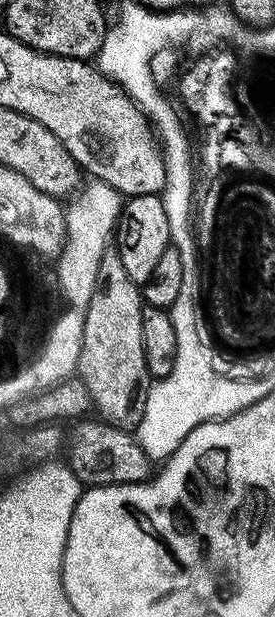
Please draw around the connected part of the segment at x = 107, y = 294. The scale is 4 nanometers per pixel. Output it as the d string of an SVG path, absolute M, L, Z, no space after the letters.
M108 246L101 256L96 285L85 313L77 375L85 389L89 389L94 410L99 410L112 427L138 428L145 413L149 376L145 341L141 337L144 306L140 284L125 273L118 246Z

